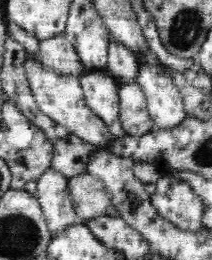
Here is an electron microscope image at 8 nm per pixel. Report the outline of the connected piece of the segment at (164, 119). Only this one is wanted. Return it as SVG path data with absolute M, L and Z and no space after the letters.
M156 66L140 67L139 84L147 99L147 109L158 131L174 131L188 121L188 115L178 88L168 76L170 69L160 70Z

